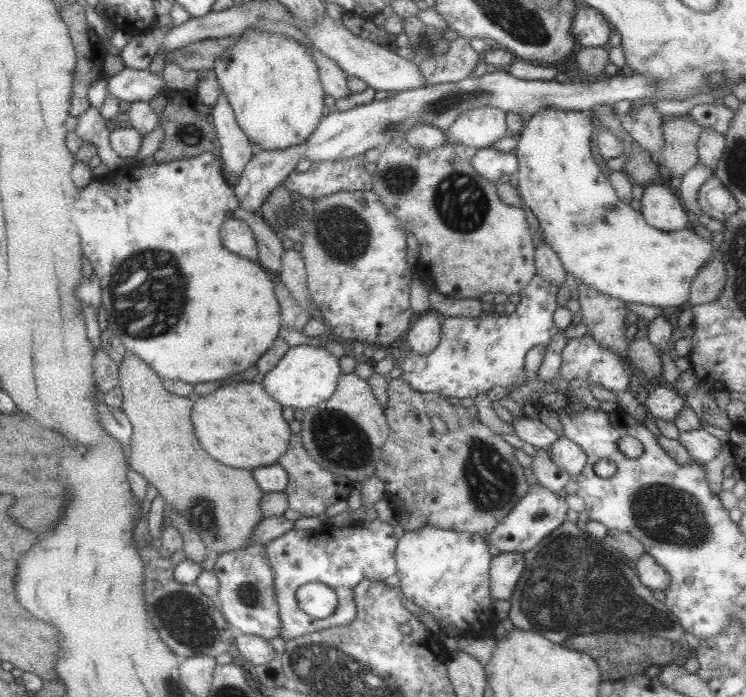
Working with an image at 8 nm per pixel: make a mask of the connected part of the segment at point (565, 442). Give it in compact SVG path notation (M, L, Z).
M565 437L556 440L547 448L548 456L554 464L565 470L571 477L582 472L587 461L587 454L579 447L579 444Z

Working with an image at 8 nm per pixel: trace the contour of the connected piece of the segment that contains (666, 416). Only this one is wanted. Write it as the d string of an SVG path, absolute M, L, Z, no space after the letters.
M660 385L654 388L654 392L648 395L643 395L642 404L654 419L661 419L664 421L674 421L679 415L679 412L682 411L686 406L683 393L678 392L670 385Z

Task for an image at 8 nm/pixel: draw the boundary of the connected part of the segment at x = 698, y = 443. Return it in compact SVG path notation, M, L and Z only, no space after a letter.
M695 429L680 433L679 442L695 460L705 464L716 458L721 451L722 442L704 429Z

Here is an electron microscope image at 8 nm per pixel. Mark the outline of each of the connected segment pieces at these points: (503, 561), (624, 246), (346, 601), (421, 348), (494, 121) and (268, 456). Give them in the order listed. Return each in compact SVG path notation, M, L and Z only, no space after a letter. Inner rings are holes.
M501 552L490 563L491 595L494 599L510 600L514 588L524 572L526 555L518 552Z
M546 107L534 113L522 132L516 147L519 160L518 185L520 196L537 216L543 242L557 252L567 274L581 286L595 288L602 294L624 302L647 304L671 311L689 301L691 282L698 269L716 252L714 241L707 241L694 229L664 232L646 222L641 211L620 200L610 179L592 156L590 113Z
M377 518L374 521L352 522L343 528L324 522L312 529L292 528L266 544L271 568L275 572L276 600L283 624L280 637L286 642L309 632L350 624L357 615L353 588L361 580L384 581L397 574L397 540L394 523ZM309 582L327 584L338 595L338 606L328 618L312 618L298 606L296 591Z
M436 310L420 313L415 316L404 339L407 346L420 355L432 352L441 339L441 322L444 316Z
M484 107L469 110L447 128L447 140L452 145L464 144L474 148L488 148L506 136L507 113L499 108Z
M258 379L228 384L200 397L194 404L192 423L202 448L218 462L232 468L255 469L278 463L288 450L290 426L282 417L282 405L266 393Z

